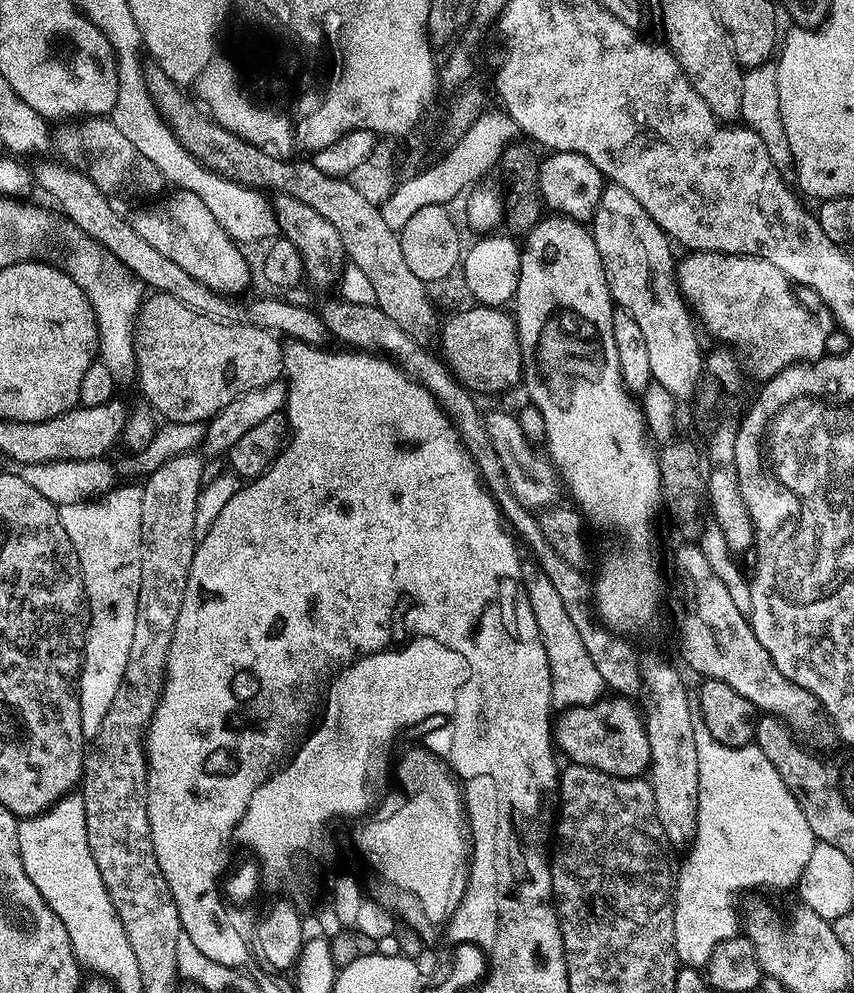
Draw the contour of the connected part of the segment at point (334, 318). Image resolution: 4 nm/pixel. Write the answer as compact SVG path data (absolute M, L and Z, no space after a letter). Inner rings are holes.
M333 298L324 309L318 312L321 322L329 337L334 341L341 340L341 345L352 350L361 350L373 354L383 354L392 363L397 364L407 376L412 377L427 390L430 395L440 403L441 408L448 413L448 421L456 428L456 433L460 436L460 443L472 457L472 463L483 483L486 485L492 500L495 501L496 508L502 513L503 519L509 524L512 523L511 531L524 539L523 546L529 553L536 549L536 546L547 546L547 542L540 529L537 517L529 509L514 498L510 490L504 472L498 462L498 454L494 451L494 444L490 442L486 416L480 413L480 408L476 405L477 397L469 392L451 371L439 359L436 360L427 352L425 345L406 334L402 326L398 326L377 304L370 306L358 306L354 302L346 302L339 298Z

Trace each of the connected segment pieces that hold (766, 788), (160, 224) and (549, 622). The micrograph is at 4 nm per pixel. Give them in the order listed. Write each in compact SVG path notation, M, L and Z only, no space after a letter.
M697 726L694 730L694 746L698 752L698 792L696 794L698 808L696 810L696 835L692 837L690 847L687 849L688 857L684 860L684 865L678 868L678 875L674 880L674 911L672 921L674 922L674 938L676 939L676 959L681 965L699 970L707 969L710 958L714 950L730 938L734 938L742 928L742 920L736 917L736 892L743 888L788 888L799 881L800 876L806 870L806 862L810 860L810 850L814 850L817 844L815 834L810 830L810 822L806 822L806 814L802 814L802 806L786 790L786 782L778 774L774 762L762 754L762 750L756 747L755 743L747 744L741 748L731 748L722 746L702 726Z
M177 189L173 193L139 207L142 209L130 222L135 233L214 292L241 295L250 280L250 268L240 252L241 247L222 230L206 204L193 191Z
M543 574L536 576L525 575L522 587L528 595L530 610L538 628L540 641L546 652L546 662L549 666L549 680L552 683L552 703L557 709L577 708L590 706L605 695L606 687L598 669L594 666L593 659L586 654L578 630L574 630L574 622L570 622L566 610L562 607L562 600L558 592Z

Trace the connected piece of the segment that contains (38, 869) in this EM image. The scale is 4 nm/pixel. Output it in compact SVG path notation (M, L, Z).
M83 795L62 797L40 815L21 819L16 829L26 875L66 928L76 959L85 969L97 968L100 974L112 972L112 920L116 911L102 882L102 874L98 874L94 854L90 854Z

